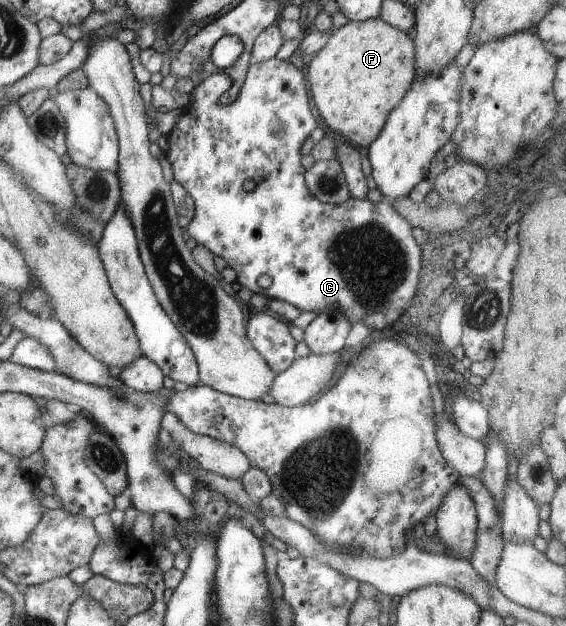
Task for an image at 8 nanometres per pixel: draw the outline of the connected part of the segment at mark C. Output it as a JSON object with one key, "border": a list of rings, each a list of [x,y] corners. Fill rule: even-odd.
{"border":[[[271,58],[267,61],[257,62],[249,66],[247,75],[237,100],[232,104],[221,106],[217,100],[230,88],[230,77],[217,72],[201,80],[201,84],[194,86],[190,93],[191,100],[187,107],[183,107],[183,116],[175,124],[175,128],[166,135],[169,149],[165,155],[173,167],[174,180],[177,181],[193,198],[195,202],[195,217],[187,231],[199,245],[205,246],[214,256],[219,256],[227,262],[237,273],[235,286],[237,288],[247,288],[253,294],[263,294],[267,298],[278,299],[293,305],[301,311],[312,311],[323,313],[328,310],[341,312],[353,324],[358,322],[366,324],[370,330],[381,331],[382,329],[398,326],[406,321],[406,311],[410,306],[417,304],[420,283],[421,269],[421,248],[413,238],[411,230],[413,226],[399,216],[392,206],[384,199],[379,203],[373,203],[368,198],[365,200],[353,200],[349,198],[346,202],[331,205],[320,202],[306,186],[306,169],[301,164],[301,148],[303,143],[311,136],[317,127],[317,120],[311,112],[309,104],[309,94],[307,94],[306,71],[299,70],[288,60],[278,60]],[[252,180],[255,183],[255,189],[251,192],[243,190],[243,183]],[[268,275],[272,279],[269,288],[261,288],[257,284],[258,278]]]}

